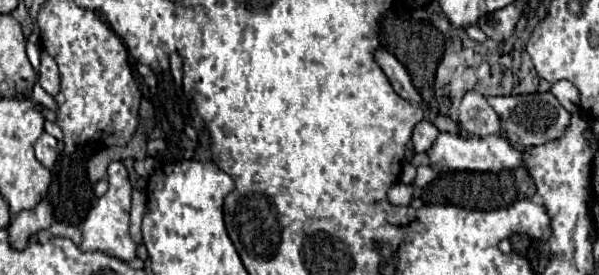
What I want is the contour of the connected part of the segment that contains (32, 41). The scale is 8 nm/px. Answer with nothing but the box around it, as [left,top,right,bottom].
[27,33,41,71]

